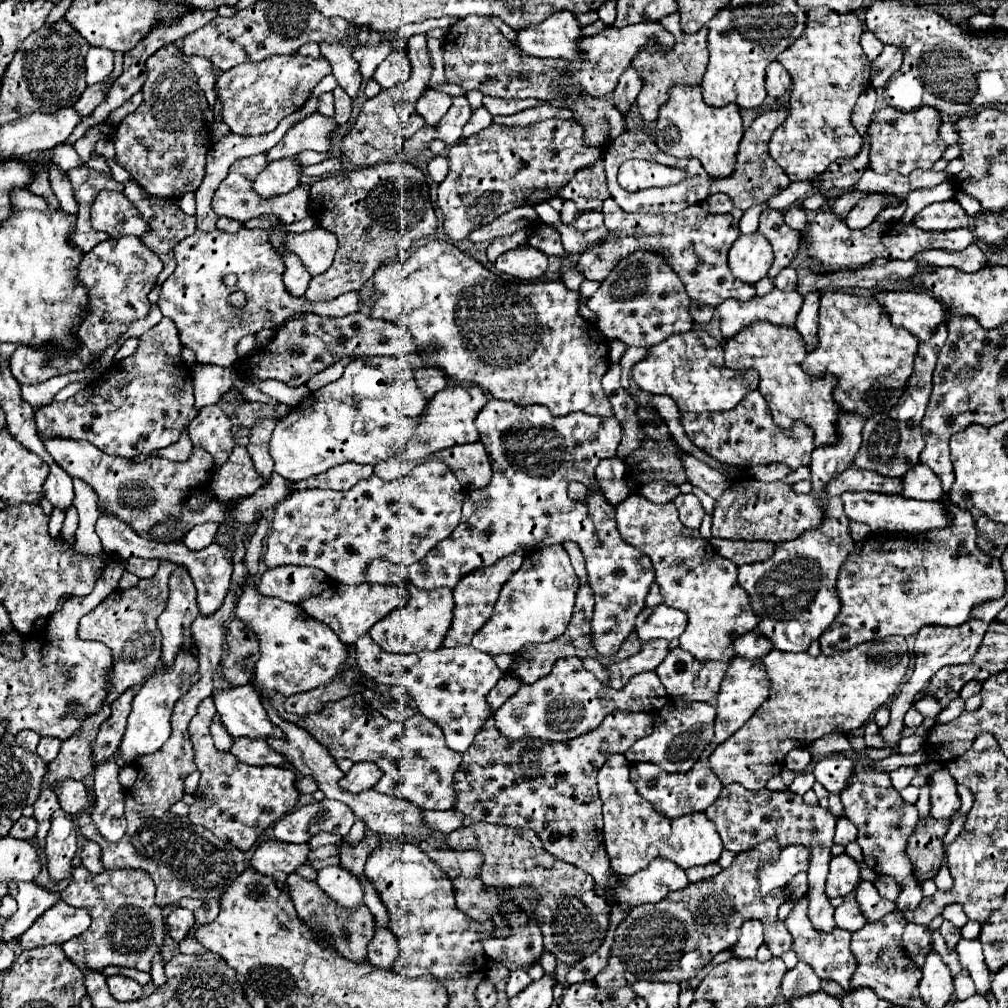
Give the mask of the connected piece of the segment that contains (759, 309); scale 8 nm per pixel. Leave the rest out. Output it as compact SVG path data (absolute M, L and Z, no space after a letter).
M774 289L772 293L764 297L754 297L750 301L728 299L718 307L722 337L724 341L728 341L756 321L794 327L802 301L804 297L798 291L786 293L780 289Z

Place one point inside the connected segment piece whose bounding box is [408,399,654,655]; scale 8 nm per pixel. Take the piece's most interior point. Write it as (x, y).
(525, 507)

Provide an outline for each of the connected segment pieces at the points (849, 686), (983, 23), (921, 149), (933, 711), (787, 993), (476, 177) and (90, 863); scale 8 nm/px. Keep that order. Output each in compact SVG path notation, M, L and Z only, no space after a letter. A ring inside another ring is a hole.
M884 637L880 641L862 643L850 651L836 653L832 657L812 657L810 653L784 653L784 651L770 651L762 657L768 677L772 681L772 695L770 699L754 713L754 717L738 729L730 739L718 745L710 755L710 767L718 775L722 785L740 783L746 789L760 791L764 789L766 781L780 773L784 765L784 755L796 747L808 747L812 741L830 735L830 733L852 733L864 727L872 713L888 703L888 699L898 691L900 683L910 665L910 649L904 637Z
M978 13L974 17L968 19L968 23L974 27L974 29L990 29L994 25L994 19L992 15L984 15L984 13Z
M920 107L918 111L910 111L910 113L900 113L896 109L882 109L880 113L876 113L874 121L868 127L868 137L872 139L870 145L870 169L876 173L888 173L888 171L898 171L902 175L910 175L914 169L930 169L938 159L942 159L944 151L946 151L946 143L940 139L940 129L942 119L940 113L932 107Z
M924 697L918 703L914 703L914 707L926 717L926 719L936 719L940 713L940 703L934 697Z
M798 962L794 969L788 969L786 977L782 979L782 995L786 1001L794 997L802 997L808 993L816 993L821 989L821 980L813 969L804 962Z
M546 119L528 127L490 125L470 139L448 149L450 171L438 185L438 207L444 215L444 233L452 241L466 239L474 229L488 225L494 217L518 207L536 205L558 195L558 191L584 165L602 157L600 147L584 145L584 129L576 121Z
M88 841L88 843L84 845L84 849L82 849L82 865L84 865L88 871L92 871L92 873L102 873L102 871L104 871L104 865L102 865L100 857L102 857L100 845L94 843L94 841Z

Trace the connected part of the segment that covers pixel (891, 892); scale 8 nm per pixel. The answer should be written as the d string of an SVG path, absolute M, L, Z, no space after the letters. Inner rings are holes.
M878 875L874 879L874 887L878 889L878 893L890 901L894 901L894 897L898 895L898 881L894 881L894 877L882 877Z

